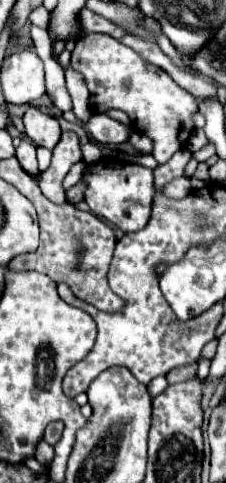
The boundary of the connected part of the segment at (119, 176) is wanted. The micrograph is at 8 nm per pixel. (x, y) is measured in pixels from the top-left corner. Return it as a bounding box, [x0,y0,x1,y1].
[85,158,153,234]

